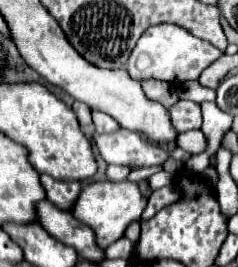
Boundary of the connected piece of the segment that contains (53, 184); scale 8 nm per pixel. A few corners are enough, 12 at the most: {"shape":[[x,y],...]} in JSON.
{"shape":[[40,175],[48,201],[72,211],[80,183],[64,183]]}

